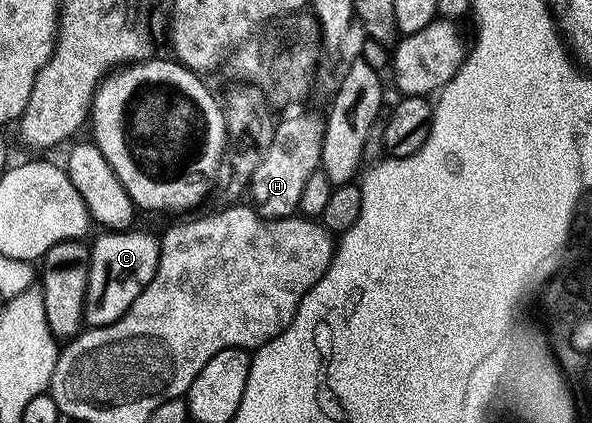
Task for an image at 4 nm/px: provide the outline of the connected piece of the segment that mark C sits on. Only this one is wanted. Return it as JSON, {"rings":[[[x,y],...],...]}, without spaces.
{"rings":[[[135,230],[107,231],[97,238],[95,243],[92,242],[84,299],[84,322],[88,326],[103,327],[119,319],[156,275],[160,261],[160,238],[145,231]]]}

